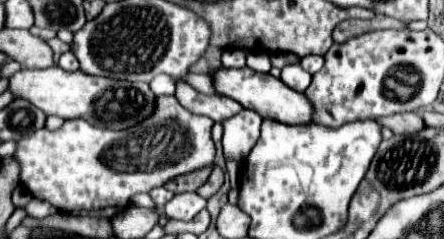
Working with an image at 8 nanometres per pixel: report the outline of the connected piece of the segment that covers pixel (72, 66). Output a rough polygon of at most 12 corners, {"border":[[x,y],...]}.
{"border":[[73,52],[59,58],[59,66],[67,72],[79,70],[79,62]]}

